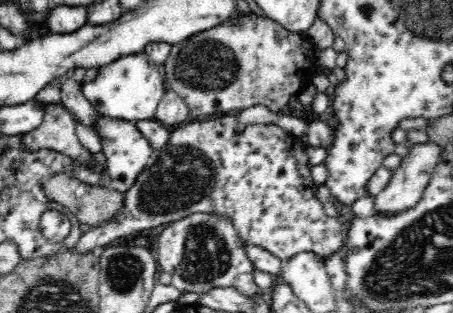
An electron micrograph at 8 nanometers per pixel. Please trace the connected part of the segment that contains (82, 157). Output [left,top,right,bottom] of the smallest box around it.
[20,103,108,175]

